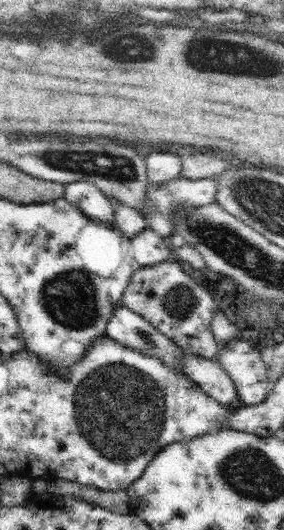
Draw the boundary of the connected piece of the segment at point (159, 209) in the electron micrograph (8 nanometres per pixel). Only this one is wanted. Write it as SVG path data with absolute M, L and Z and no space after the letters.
M219 175L190 180L177 176L171 181L146 187L146 202L141 212L146 227L165 237L173 231L173 213L179 207L201 207L215 202Z

